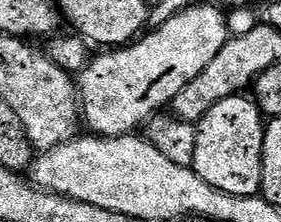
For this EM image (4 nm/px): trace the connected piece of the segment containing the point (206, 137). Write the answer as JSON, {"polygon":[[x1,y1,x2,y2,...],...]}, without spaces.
{"polygon":[[241,93,218,101,218,105,195,124,192,170,202,177,202,181,214,185,214,189,222,189,222,193,260,195,265,126,265,116,255,98]]}

